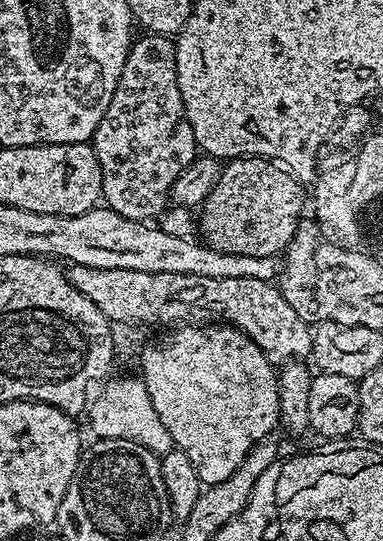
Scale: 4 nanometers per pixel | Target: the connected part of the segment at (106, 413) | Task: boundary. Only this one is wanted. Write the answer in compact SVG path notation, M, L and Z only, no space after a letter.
M111 376L105 382L106 390L98 402L89 406L88 418L94 428L93 436L101 439L128 439L132 443L140 443L156 454L163 454L175 448L172 435L168 435L168 427L160 423L160 415L156 415L156 407L152 407L152 395L148 395L148 387L137 376Z

